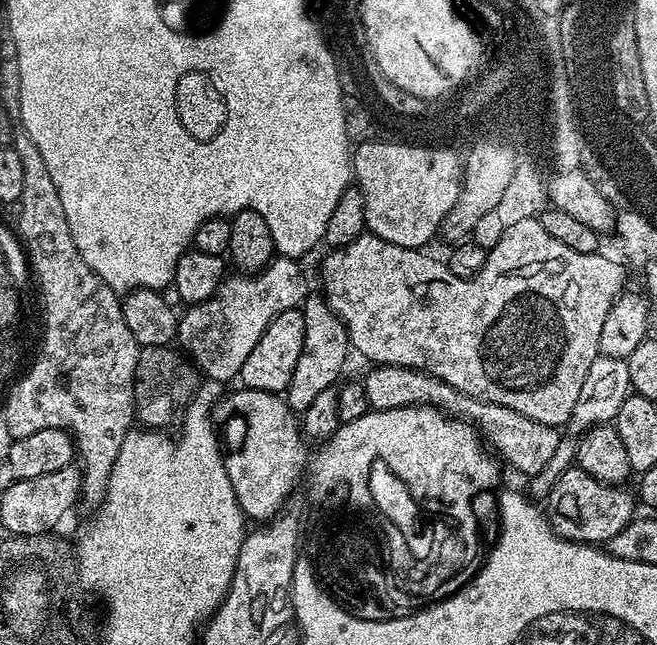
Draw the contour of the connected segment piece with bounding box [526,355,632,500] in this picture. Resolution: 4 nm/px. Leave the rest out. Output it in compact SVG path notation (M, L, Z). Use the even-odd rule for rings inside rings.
M597 355L594 362L586 372L585 381L582 382L581 393L574 406L574 413L571 414L564 425L564 432L561 435L559 444L554 450L553 458L542 468L538 474L527 479L527 493L536 500L547 499L550 490L561 477L566 469L573 467L576 459L579 438L588 432L589 429L599 424L606 424L615 421L618 409L622 406L627 396L631 395L631 384L629 382L629 366L627 361L610 358L609 356Z

